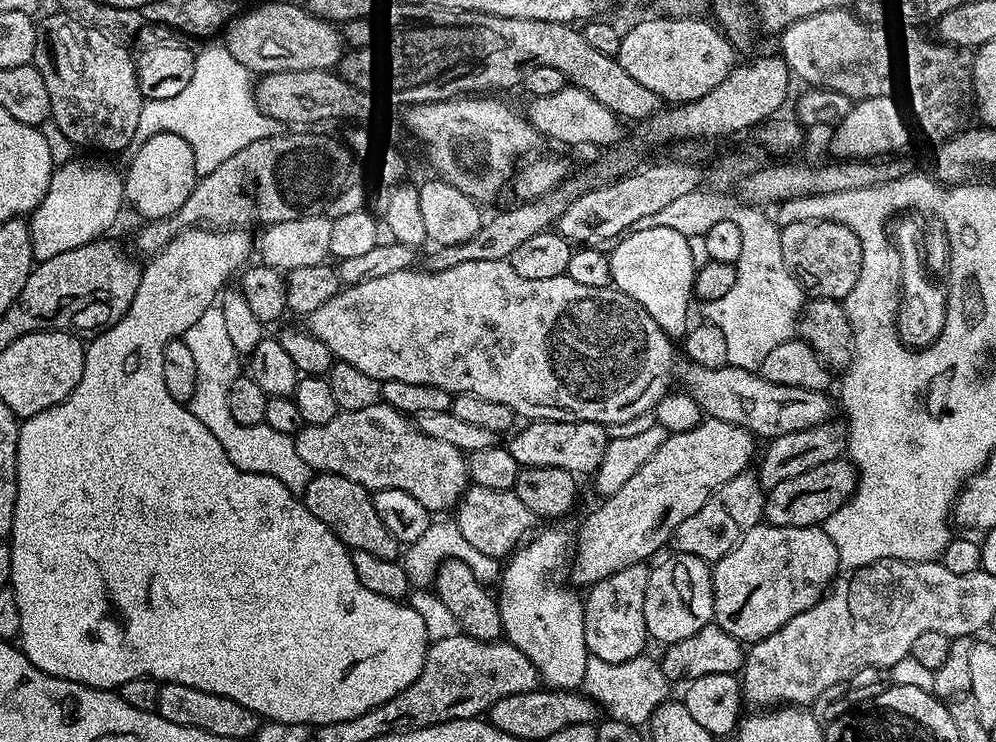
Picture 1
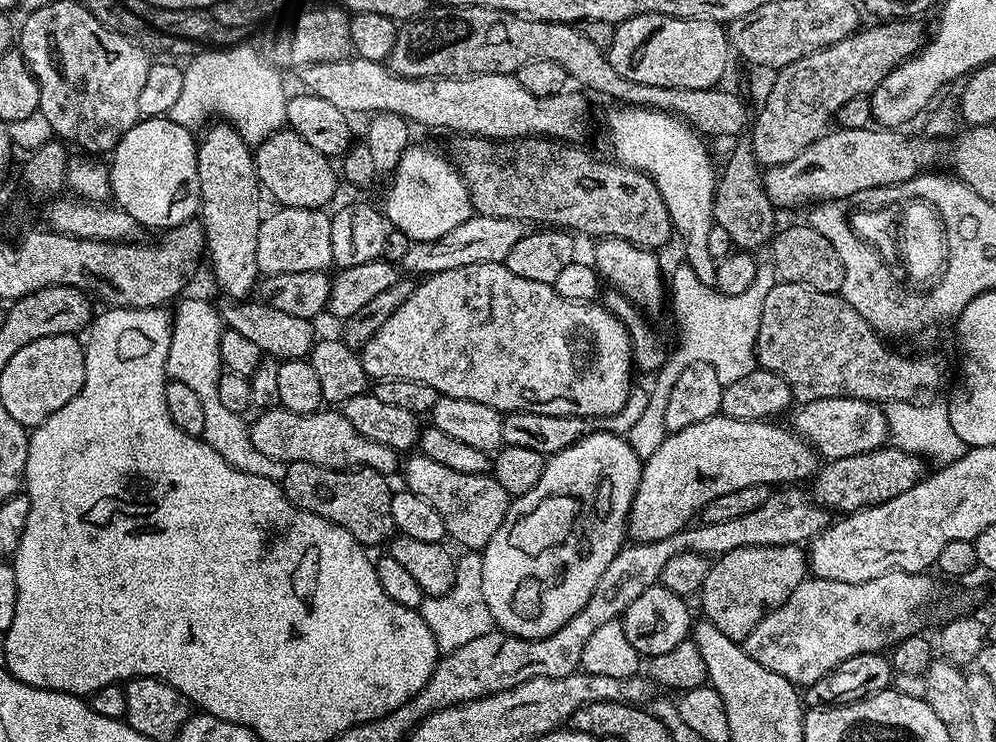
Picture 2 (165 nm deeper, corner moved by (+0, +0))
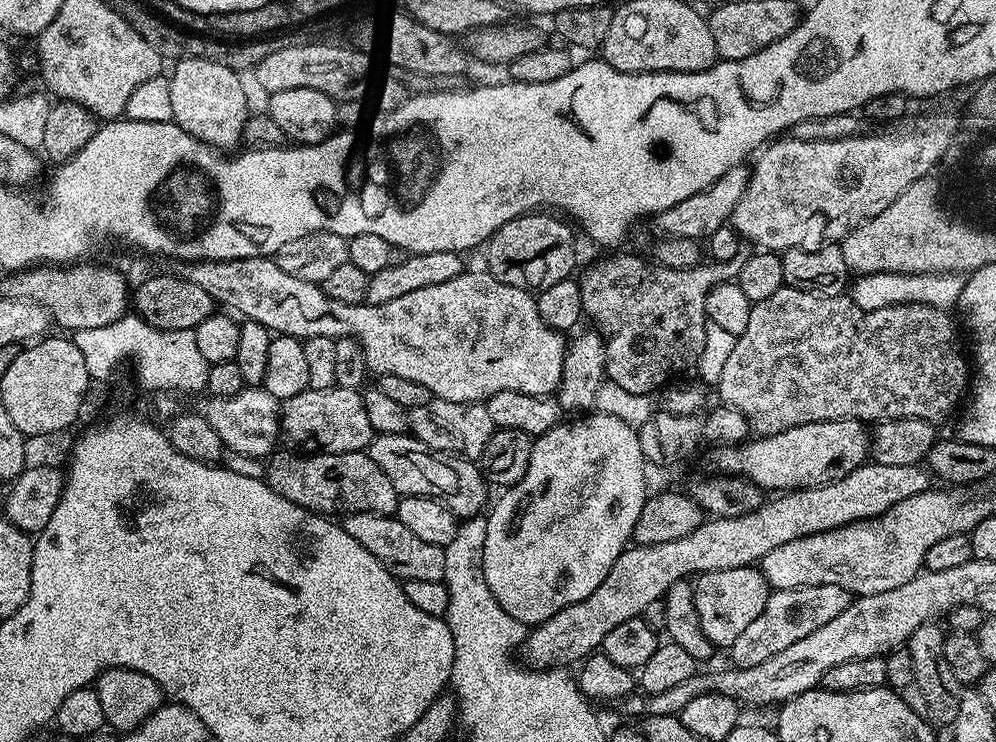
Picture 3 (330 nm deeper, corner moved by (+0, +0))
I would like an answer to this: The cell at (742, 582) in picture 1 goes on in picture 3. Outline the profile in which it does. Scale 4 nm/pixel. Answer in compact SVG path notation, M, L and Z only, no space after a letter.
M753 566L701 572L695 577L692 593L702 634L706 634L717 649L728 650L738 634L742 634L742 630L746 630L746 626L750 626L750 622L762 614L770 595L770 585L759 567Z

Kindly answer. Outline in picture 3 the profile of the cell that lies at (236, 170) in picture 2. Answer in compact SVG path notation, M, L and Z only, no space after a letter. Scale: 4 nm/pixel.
M186 58L175 61L173 72L168 76L170 86L170 102L174 114L172 120L186 134L198 138L203 144L209 144L217 150L232 150L236 143L244 140L244 128L248 125L250 109L248 109L248 96L244 93L244 84L241 73L230 70L226 66L218 66L218 62L206 62L202 58Z

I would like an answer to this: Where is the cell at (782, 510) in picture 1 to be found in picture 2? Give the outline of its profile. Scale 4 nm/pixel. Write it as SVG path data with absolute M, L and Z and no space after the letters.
M891 446L870 450L866 454L854 454L854 458L829 460L811 481L813 484L812 488L810 487L810 495L817 504L836 514L873 508L890 498L898 498L898 494L906 494L906 490L923 480L926 475L924 464L925 461L921 457Z

